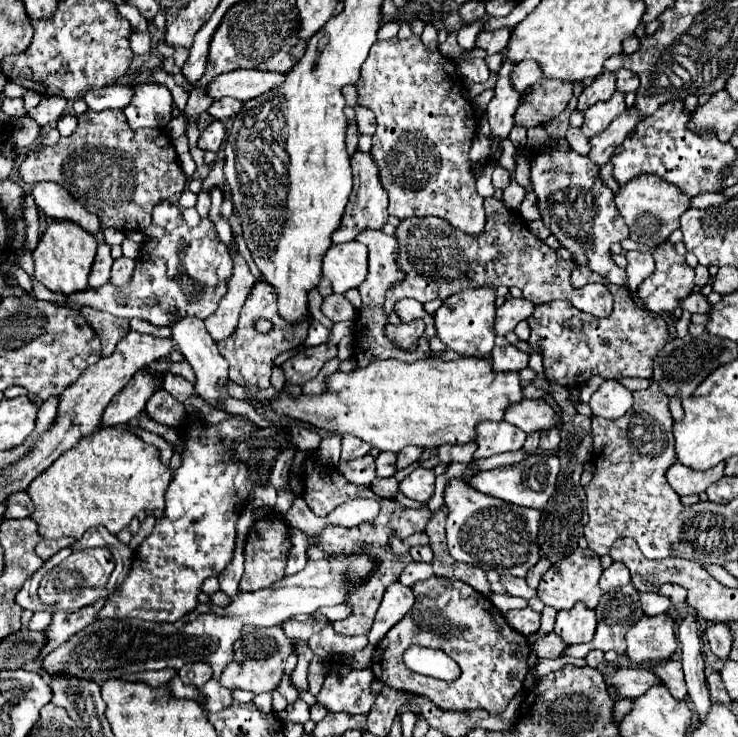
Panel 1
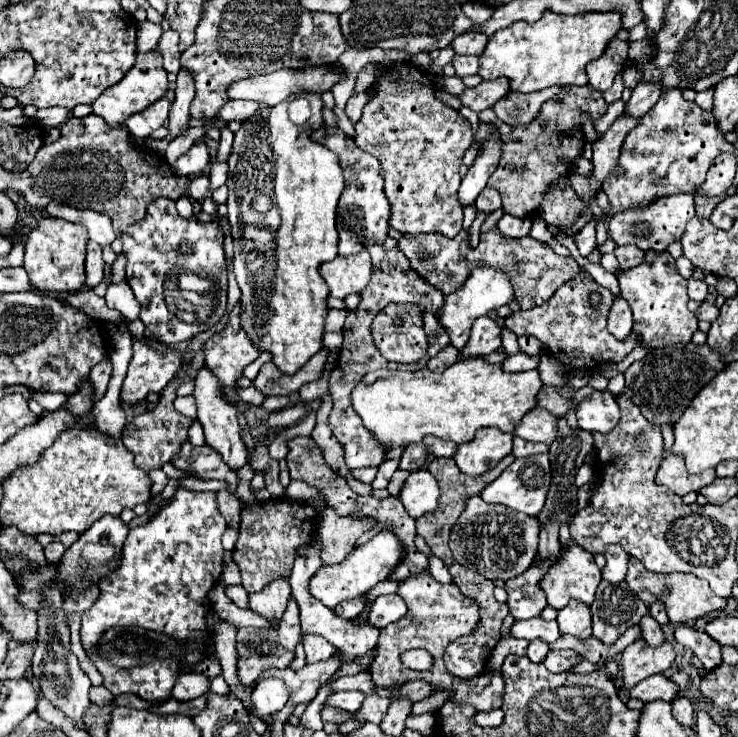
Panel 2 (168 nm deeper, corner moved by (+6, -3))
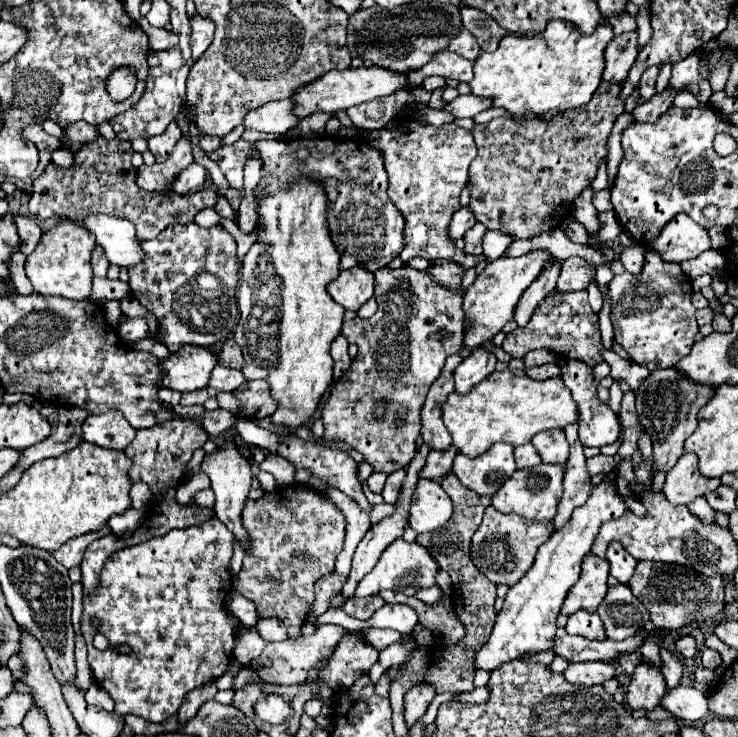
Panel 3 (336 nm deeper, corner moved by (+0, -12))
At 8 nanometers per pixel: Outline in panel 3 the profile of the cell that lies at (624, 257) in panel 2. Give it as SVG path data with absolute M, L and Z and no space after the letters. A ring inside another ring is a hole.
M632 244L632 246L624 246L624 250L620 254L620 260L622 260L624 268L634 274L634 272L642 270L642 266L644 266L644 254L646 254L644 246Z

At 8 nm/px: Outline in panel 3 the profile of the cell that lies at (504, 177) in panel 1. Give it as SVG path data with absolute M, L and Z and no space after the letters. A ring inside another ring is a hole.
M476 222L476 224L466 232L466 236L464 236L464 242L466 242L464 252L466 252L466 254L482 254L482 234L484 234L484 232L486 232L486 226L480 224L480 222Z

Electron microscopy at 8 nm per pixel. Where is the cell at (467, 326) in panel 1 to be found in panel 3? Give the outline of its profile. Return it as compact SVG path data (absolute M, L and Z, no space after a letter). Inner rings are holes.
M532 250L518 258L498 258L494 262L488 262L484 272L480 272L474 280L474 284L464 294L464 316L472 320L472 328L464 334L464 344L468 348L478 348L482 342L492 340L506 322L514 318L514 308L522 296L522 292L536 280L548 262L552 262L554 256L546 250Z

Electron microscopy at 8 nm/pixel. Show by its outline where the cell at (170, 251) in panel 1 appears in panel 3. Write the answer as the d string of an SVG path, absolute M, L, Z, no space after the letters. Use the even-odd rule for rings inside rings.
M190 222L172 224L154 240L142 242L142 248L146 258L142 264L128 270L128 284L132 296L156 316L160 334L170 352L176 352L184 344L214 346L228 340L238 322L236 284L240 260L236 256L234 238L220 226L200 228L196 222ZM200 272L216 276L222 286L218 286L218 290L202 290L196 280Z

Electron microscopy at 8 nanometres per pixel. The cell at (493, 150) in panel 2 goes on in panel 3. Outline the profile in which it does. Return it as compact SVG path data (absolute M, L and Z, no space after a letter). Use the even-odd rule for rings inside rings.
M460 208L460 210L452 216L452 220L450 220L450 228L448 228L450 240L462 238L462 236L466 234L466 230L472 228L474 224L476 224L476 218L472 216L470 208Z

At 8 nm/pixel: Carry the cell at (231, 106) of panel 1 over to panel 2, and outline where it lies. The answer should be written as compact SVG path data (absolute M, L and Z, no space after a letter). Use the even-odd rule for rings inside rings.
M228 101L220 111L218 117L224 121L244 121L258 113L260 105L254 101Z

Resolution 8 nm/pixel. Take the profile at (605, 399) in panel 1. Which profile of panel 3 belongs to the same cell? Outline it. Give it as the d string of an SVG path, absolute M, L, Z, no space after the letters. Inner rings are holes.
M564 360L562 362L562 380L564 384L570 388L578 410L580 410L580 442L582 446L596 446L602 448L606 444L612 444L618 440L620 436L620 424L618 424L618 416L610 410L608 404L602 404L598 400L598 385L594 383L592 368L588 364L582 364L582 360Z

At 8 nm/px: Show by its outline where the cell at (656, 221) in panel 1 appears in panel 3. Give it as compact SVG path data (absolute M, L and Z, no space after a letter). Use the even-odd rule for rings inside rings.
M678 214L662 228L660 236L654 242L650 242L650 248L660 252L662 260L680 264L684 260L700 256L712 246L706 228L696 224L686 214Z

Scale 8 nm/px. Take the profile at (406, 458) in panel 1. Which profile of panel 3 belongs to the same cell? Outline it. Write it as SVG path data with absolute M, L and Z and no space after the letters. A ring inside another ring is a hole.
M446 448L446 452L430 452L428 454L428 460L426 460L426 466L422 468L422 478L434 478L434 480L440 480L444 478L446 474L450 474L452 470L452 462L454 462L454 456L458 454L458 448Z

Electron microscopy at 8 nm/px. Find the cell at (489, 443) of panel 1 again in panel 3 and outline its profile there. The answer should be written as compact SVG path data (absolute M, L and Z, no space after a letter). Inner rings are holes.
M498 442L478 458L458 454L452 466L454 476L472 492L480 496L494 496L498 488L516 472L514 448Z

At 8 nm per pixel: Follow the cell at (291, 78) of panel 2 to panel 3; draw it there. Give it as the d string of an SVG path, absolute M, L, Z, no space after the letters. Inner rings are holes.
M360 66L360 68L346 68L342 72L326 72L326 76L318 78L314 84L308 84L306 88L300 88L292 100L296 102L296 108L294 112L304 118L304 116L310 116L314 112L338 112L338 110L346 110L350 106L358 106L362 102L368 102L368 100L374 100L374 98L384 98L384 96L390 96L398 90L404 90L408 88L408 74L410 72L392 72L392 70L386 70L386 68L380 68L380 66Z

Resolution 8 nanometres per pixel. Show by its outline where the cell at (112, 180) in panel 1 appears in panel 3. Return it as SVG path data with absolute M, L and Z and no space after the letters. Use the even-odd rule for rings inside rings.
M98 136L94 142L88 142L78 150L76 164L68 170L62 170L54 164L34 180L34 192L30 198L30 214L38 220L50 216L64 216L70 220L82 222L90 212L92 214L108 214L126 218L136 226L138 240L152 240L156 238L166 226L170 224L188 224L194 216L204 208L214 208L218 200L216 190L200 190L192 196L180 194L156 194L144 192L136 186L136 168L130 164L130 152L118 152L118 140L106 140Z

